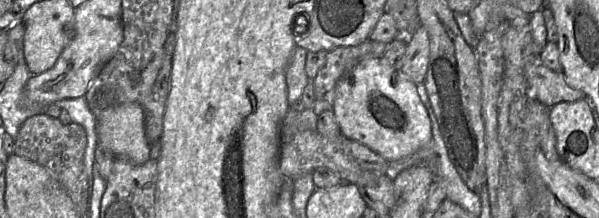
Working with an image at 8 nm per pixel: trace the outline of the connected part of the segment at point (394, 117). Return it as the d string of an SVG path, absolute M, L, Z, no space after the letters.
M380 58L358 62L338 81L335 87L333 112L342 136L366 145L388 162L413 154L426 147L432 140L431 121L419 96L417 84L400 70L382 63Z

